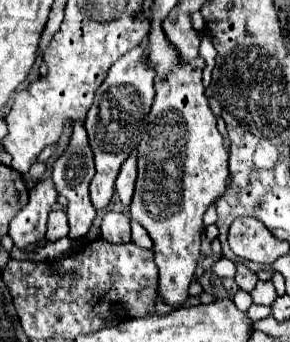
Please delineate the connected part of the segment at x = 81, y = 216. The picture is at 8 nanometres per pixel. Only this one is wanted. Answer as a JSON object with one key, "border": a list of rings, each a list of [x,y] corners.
{"border":[[[73,123],[71,143],[69,143],[67,151],[55,161],[53,177],[51,177],[57,193],[65,195],[69,199],[67,215],[69,215],[69,239],[71,241],[77,241],[83,235],[87,235],[87,231],[93,225],[93,219],[97,215],[97,211],[95,211],[95,207],[91,205],[91,199],[89,199],[89,181],[93,179],[93,175],[95,175],[95,165],[93,165],[93,153],[89,149],[85,127],[83,127],[83,123]]]}

